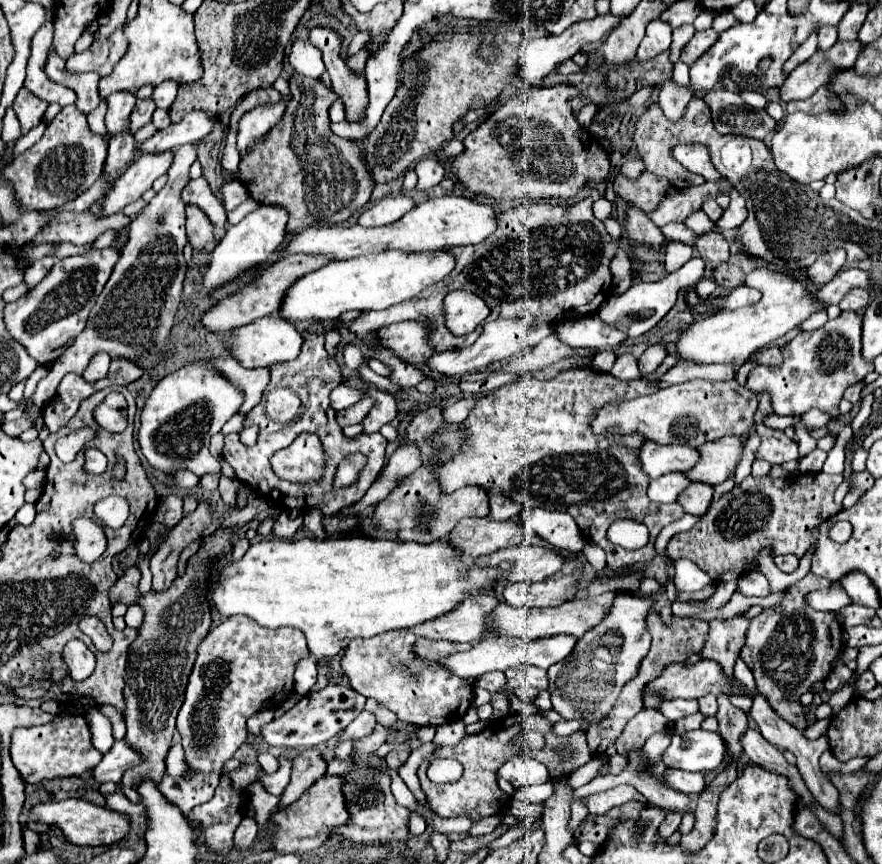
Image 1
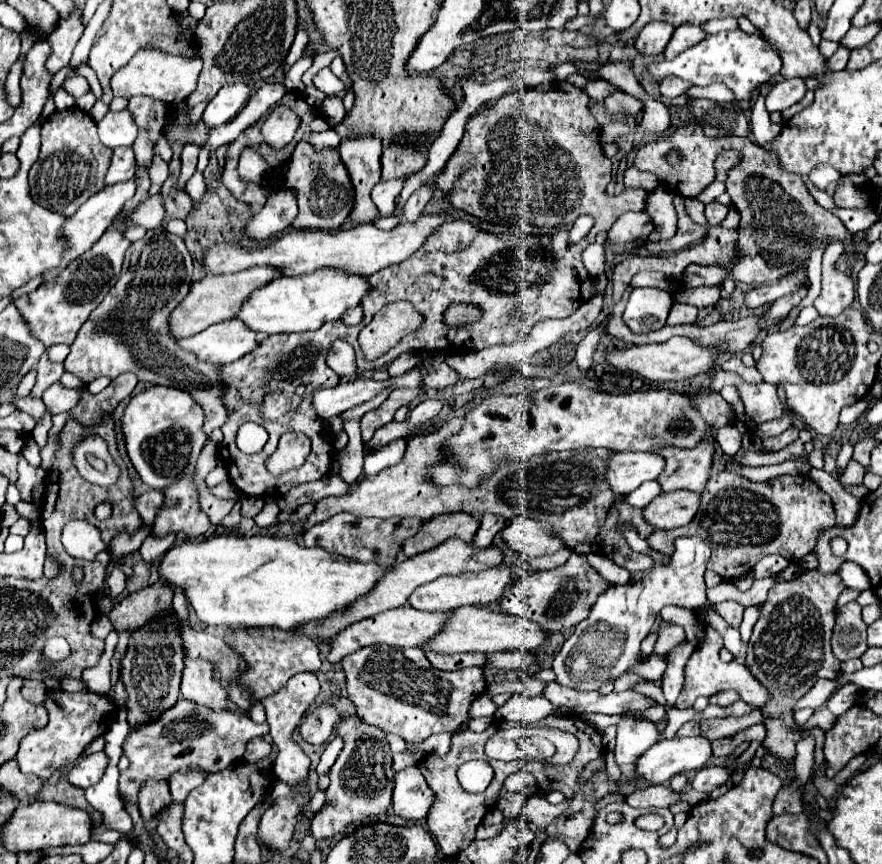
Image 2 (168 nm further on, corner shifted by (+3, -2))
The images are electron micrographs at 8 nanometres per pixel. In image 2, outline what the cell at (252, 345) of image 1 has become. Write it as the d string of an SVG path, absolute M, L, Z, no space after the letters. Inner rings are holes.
M231 319L207 327L205 331L179 339L177 343L185 351L197 355L197 359L213 365L233 363L235 359L247 355L259 345L257 333L249 331L241 321Z

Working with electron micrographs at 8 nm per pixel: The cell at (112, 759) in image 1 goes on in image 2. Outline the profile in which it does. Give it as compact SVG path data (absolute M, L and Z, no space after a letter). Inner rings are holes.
M93 753L89 757L83 757L69 773L67 773L67 783L71 783L73 787L81 787L87 789L93 783L97 783L97 779L101 779L103 771L107 765L107 757L105 753Z

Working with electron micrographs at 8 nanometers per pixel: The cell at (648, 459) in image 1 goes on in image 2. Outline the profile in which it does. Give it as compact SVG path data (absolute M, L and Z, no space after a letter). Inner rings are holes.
M613 453L607 461L605 483L609 483L615 495L627 495L643 481L657 479L663 467L665 461L653 453Z

